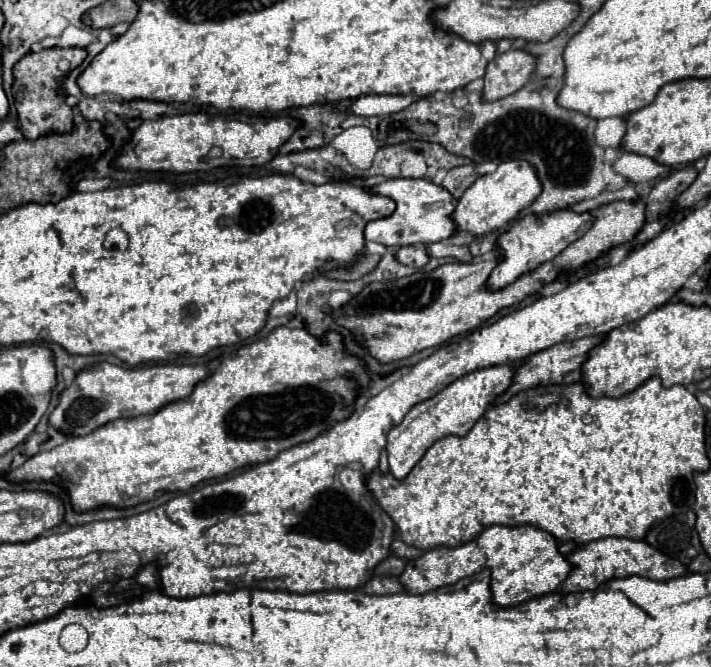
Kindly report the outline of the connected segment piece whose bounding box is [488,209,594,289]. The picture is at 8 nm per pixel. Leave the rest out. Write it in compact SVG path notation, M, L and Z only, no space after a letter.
M562 209L558 213L550 213L550 215L542 215L542 217L520 217L512 229L508 233L502 233L498 239L498 247L502 249L504 261L496 265L494 273L490 275L488 285L492 289L500 289L504 285L514 283L520 275L536 269L538 265L554 259L556 255L560 255L572 241L576 241L578 237L584 235L584 231L592 225L592 217L590 213L574 213L570 209Z

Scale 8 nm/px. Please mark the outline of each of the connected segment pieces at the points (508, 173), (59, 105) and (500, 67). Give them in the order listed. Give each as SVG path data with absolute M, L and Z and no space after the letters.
M512 159L498 165L498 169L490 175L478 177L464 195L458 199L456 211L452 213L452 219L460 233L472 233L472 235L484 235L494 229L504 227L508 221L516 219L526 207L534 203L534 199L542 193L542 183L538 179L538 171L532 163L524 159Z
M42 49L38 53L28 53L14 67L14 99L20 115L20 131L26 139L38 139L50 133L70 133L74 129L74 109L66 105L66 97L60 93L60 83L68 77L72 69L82 65L86 59L86 49Z
M512 49L496 55L496 59L486 67L484 101L496 101L522 89L522 85L534 77L536 65L538 59L526 49Z

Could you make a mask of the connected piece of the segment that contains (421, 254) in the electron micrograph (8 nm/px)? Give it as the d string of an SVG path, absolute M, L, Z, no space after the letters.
M414 245L414 247L400 247L396 251L396 259L408 267L422 269L430 261L430 253L424 245Z

